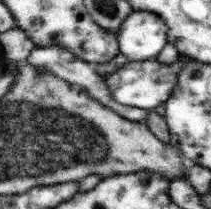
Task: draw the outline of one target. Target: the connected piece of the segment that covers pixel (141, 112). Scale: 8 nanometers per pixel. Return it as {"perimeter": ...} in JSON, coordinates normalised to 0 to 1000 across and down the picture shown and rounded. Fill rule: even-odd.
{"perimeter":[[[275,220],[213,230],[166,225],[152,244],[142,244],[142,263],[133,263],[114,292],[156,311],[171,330],[218,330],[218,340],[270,359],[284,378],[303,378],[322,397],[360,402],[370,416],[408,416],[431,464],[460,474],[502,512],[536,522],[559,550],[588,555],[597,569],[645,574],[645,584],[697,589],[697,560],[706,555],[711,526],[569,502],[569,493],[531,478],[531,459],[521,459],[521,440],[512,440],[512,411],[493,402],[493,383],[474,373],[474,359],[460,344],[455,306],[389,292],[389,282],[351,268],[351,254],[303,239],[303,230],[275,230]]]}

